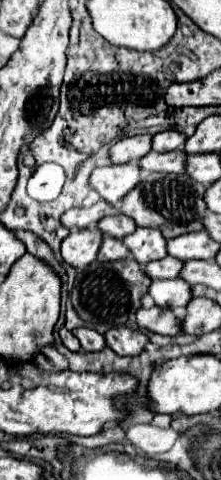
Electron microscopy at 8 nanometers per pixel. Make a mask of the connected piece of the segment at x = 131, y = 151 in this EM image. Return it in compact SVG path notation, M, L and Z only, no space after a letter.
M137 134L121 138L111 146L111 162L113 164L127 164L131 160L141 160L145 154L151 152L151 134Z

